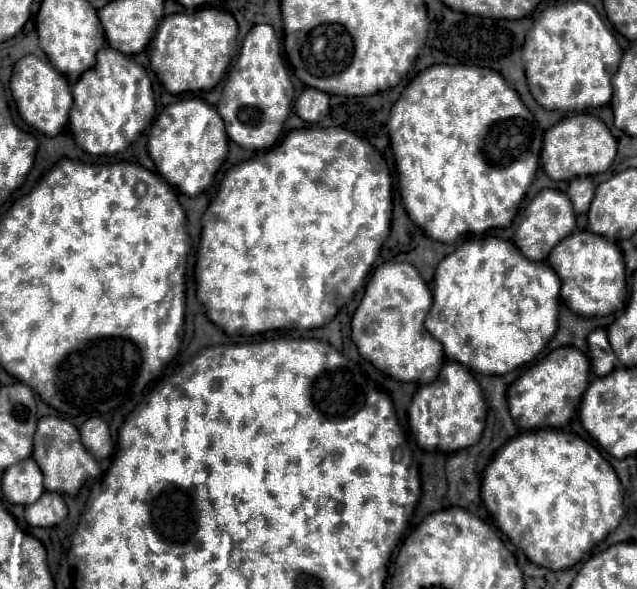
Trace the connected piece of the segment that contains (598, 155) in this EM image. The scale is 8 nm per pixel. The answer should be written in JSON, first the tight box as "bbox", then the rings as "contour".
{"bbox":[540,113,616,181],"contour":[[[580,113],[558,121],[544,135],[544,147],[540,153],[544,171],[550,179],[568,181],[578,175],[598,175],[608,171],[616,157],[616,139],[606,123],[590,113]]]}

